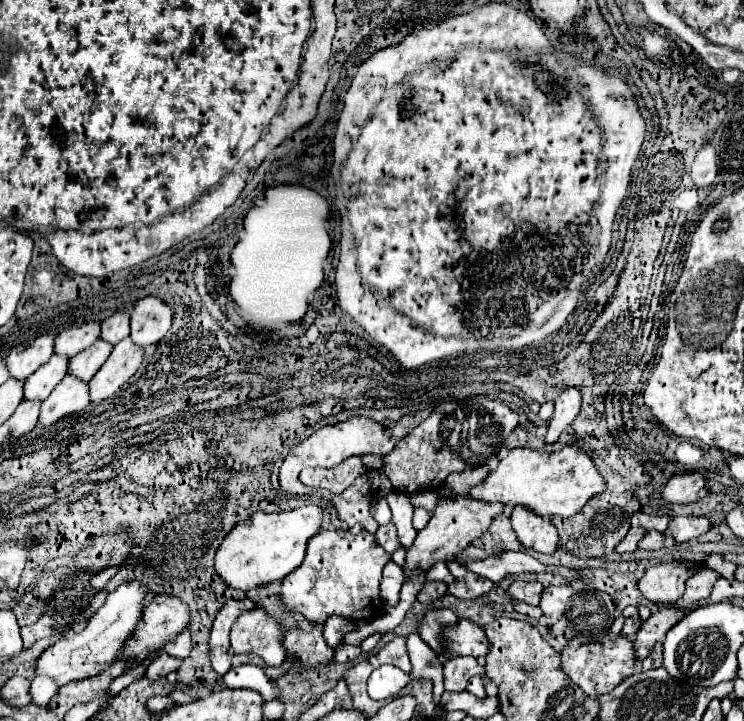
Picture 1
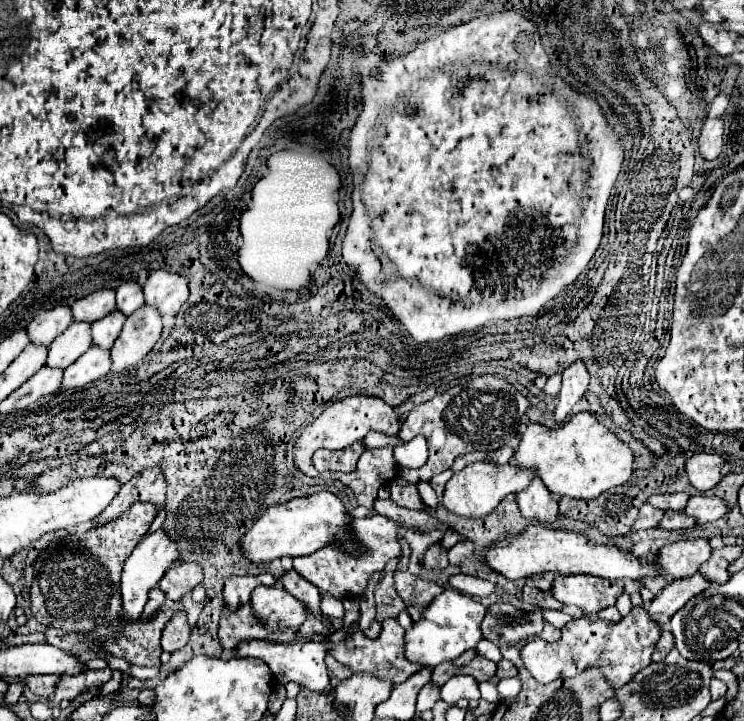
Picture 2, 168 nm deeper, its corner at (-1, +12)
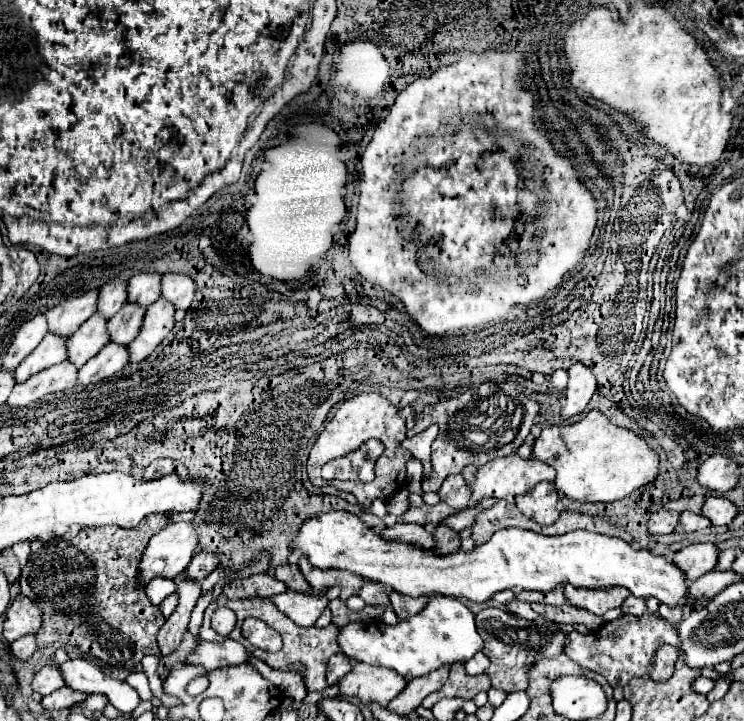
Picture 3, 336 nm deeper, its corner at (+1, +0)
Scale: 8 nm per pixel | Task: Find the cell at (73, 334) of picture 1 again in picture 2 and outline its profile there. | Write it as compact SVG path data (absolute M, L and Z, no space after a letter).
M104 288L76 300L72 306L72 312L74 312L74 320L96 322L104 318L108 312L112 312L114 308L116 308L116 290Z

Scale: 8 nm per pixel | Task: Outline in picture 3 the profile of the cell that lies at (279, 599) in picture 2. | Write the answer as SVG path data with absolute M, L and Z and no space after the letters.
M284 592L278 596L270 596L270 602L294 624L304 628L310 628L328 606L328 598L324 594L320 598L318 594L298 594L298 592Z

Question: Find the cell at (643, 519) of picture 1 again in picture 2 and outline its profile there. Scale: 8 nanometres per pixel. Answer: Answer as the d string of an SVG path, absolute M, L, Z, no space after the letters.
M680 492L680 494L670 494L670 496L652 496L648 498L648 502L660 510L684 510L688 504L688 494Z

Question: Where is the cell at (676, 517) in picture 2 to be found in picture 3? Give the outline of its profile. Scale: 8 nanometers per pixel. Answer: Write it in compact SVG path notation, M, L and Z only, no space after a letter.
M682 512L680 520L678 520L678 528L676 534L688 534L688 532L696 532L696 530L704 530L710 526L710 520L704 518L702 514L694 514L694 512Z

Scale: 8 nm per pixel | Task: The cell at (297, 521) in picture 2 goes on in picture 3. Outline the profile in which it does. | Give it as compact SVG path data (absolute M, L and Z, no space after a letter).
M332 510L322 512L318 516L306 518L292 544L292 552L302 552L308 562L320 570L340 568L348 570L352 574L362 576L364 580L382 582L384 586L390 586L392 590L398 590L406 596L430 596L434 594L446 594L446 596L464 596L474 602L484 602L492 598L500 590L540 590L550 592L560 584L574 584L576 588L610 588L610 586L624 586L630 590L630 594L638 598L658 598L662 604L668 606L688 606L694 608L694 600L686 600L688 586L686 578L678 568L664 560L664 556L652 556L648 550L634 550L628 542L620 538L608 538L586 530L574 530L562 536L542 536L530 530L520 528L504 528L498 530L486 544L476 546L472 552L454 552L450 556L434 556L430 550L420 550L412 544L400 544L400 542L386 542L376 532L372 532L356 514L344 512L344 510Z

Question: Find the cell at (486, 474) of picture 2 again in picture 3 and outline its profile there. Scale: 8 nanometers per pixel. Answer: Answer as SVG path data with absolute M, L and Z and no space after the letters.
M514 452L510 456L504 456L504 458L498 458L498 460L492 460L492 462L480 466L474 480L466 482L470 488L470 504L480 504L484 498L502 500L502 498L512 498L516 494L526 494L526 492L530 492L530 488L534 488L542 480L552 482L554 476L556 476L556 472L548 464L534 460L534 458L524 460Z

